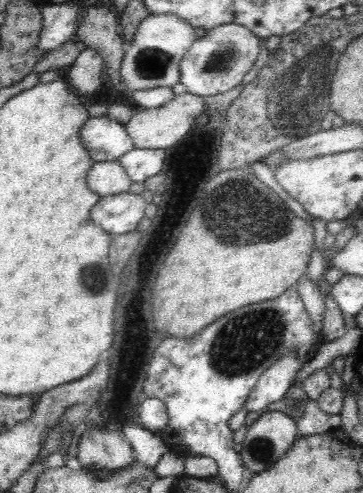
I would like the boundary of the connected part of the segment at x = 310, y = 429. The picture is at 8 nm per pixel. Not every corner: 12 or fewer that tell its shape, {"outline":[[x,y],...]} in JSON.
{"outline":[[306,397],[296,419],[299,434],[321,434],[339,426]]}

